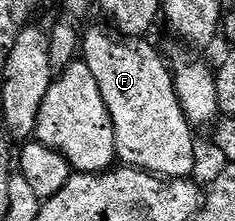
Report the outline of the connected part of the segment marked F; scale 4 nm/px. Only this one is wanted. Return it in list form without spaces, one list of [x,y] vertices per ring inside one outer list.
[[[91,28],[81,36],[81,60],[93,73],[97,90],[101,90],[101,98],[105,98],[105,106],[113,118],[116,157],[128,168],[139,168],[168,180],[185,180],[195,168],[193,126],[179,105],[172,69],[149,41],[147,38],[124,38],[103,28]]]

